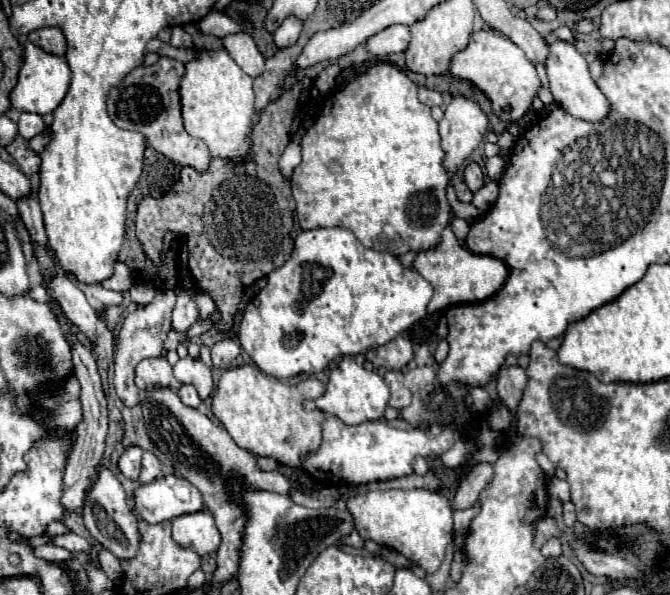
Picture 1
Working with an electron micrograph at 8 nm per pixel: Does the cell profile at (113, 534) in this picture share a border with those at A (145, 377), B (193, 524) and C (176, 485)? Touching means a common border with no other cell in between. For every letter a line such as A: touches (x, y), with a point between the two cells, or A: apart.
A: apart
B: apart
C: touches (133, 509)

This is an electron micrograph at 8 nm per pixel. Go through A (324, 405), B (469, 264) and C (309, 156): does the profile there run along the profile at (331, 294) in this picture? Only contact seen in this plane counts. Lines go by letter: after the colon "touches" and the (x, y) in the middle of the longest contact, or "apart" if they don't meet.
A: touches (339, 360)
B: touches (428, 283)
C: touches (356, 238)

